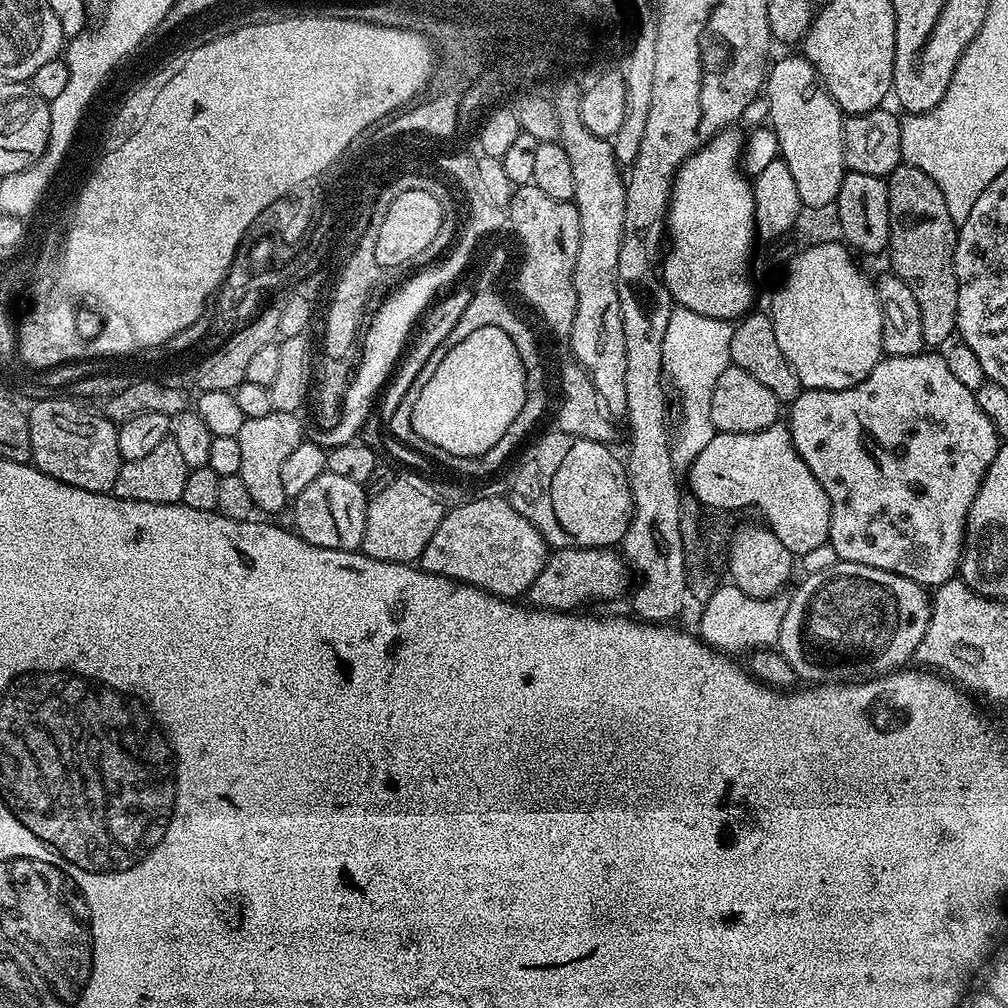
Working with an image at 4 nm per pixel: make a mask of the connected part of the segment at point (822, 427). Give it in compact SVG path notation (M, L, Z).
M925 350L913 356L884 356L858 382L858 386L850 386L846 390L814 390L805 388L800 396L786 412L786 427L792 436L794 450L810 466L810 474L822 482L822 490L826 490L826 498L830 498L830 534L828 543L836 552L837 560L858 562L862 566L874 566L878 570L890 570L890 574L902 574L902 578L910 578L925 586L939 586L957 575L960 567L960 556L964 552L964 527L970 514L970 506L982 486L982 478L994 462L996 451L1001 446L1001 438L994 430L990 418L978 410L976 393L962 386L947 365L945 357L936 350Z

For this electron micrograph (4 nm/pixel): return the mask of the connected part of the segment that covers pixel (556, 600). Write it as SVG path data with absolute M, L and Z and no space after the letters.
M561 548L553 551L548 561L542 566L542 574L534 578L526 593L526 600L531 607L543 608L546 612L567 612L579 609L579 604L586 604L590 600L616 600L627 593L630 569L621 553L612 548Z

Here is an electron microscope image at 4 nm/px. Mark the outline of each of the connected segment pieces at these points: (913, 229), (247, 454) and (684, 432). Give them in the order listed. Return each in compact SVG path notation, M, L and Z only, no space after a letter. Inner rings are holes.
M901 162L886 179L890 198L890 242L886 257L892 263L889 264L891 271L910 286L918 301L925 345L947 345L951 336L957 335L958 278L954 270L954 250L958 226L950 218L950 210L946 210L946 198L942 190L938 190L938 182L918 170L918 166Z
M271 412L262 418L245 420L237 434L238 454L242 454L240 477L246 482L246 491L254 498L254 506L261 513L285 511L290 497L282 490L282 465L287 456L305 439L305 425L295 412Z
M676 306L670 314L670 323L666 326L666 338L662 338L662 366L667 383L676 391L680 399L680 426L675 427L674 439L671 441L671 460L678 470L687 469L698 454L706 447L706 442L717 433L716 427L710 422L710 394L714 390L714 382L718 382L718 374L732 364L730 358L730 338L734 324L730 320L694 316L690 310Z

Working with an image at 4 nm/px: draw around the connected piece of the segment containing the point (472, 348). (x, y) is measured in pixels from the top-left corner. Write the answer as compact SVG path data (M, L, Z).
M499 328L478 330L473 338L457 346L456 352L448 352L447 358L440 360L438 375L432 378L432 389L416 400L416 428L436 440L437 445L454 450L479 450L497 444L502 434L510 430L510 422L518 418L529 382L523 359L514 343Z

